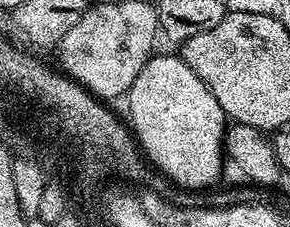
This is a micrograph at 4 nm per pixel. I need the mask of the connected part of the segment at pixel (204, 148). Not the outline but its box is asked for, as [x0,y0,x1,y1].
[126,53,226,191]

